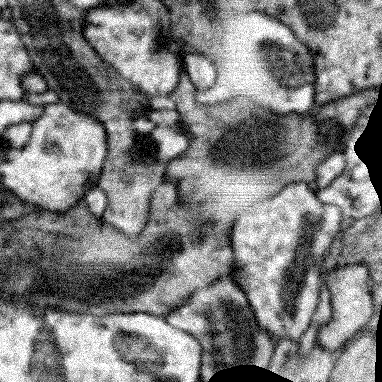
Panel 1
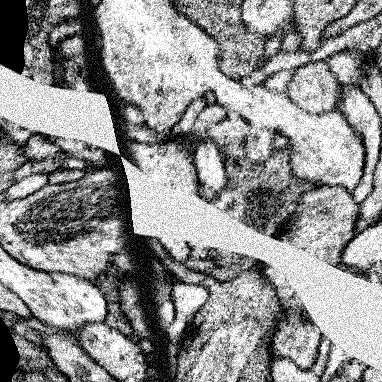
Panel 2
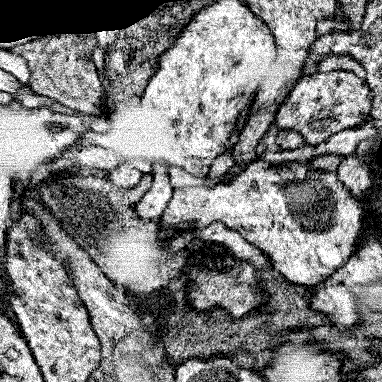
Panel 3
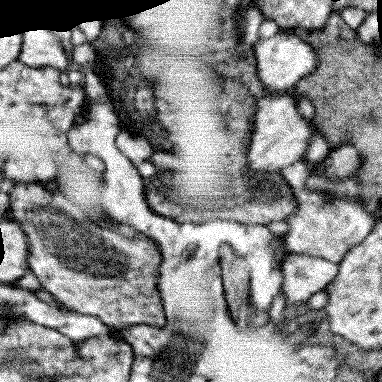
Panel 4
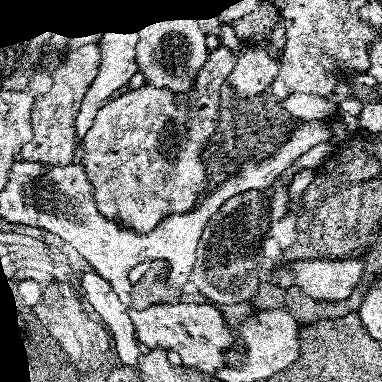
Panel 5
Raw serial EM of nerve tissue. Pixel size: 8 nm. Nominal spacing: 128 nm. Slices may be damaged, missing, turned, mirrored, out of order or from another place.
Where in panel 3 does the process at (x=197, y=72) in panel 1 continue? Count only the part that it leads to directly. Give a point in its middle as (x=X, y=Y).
(x=126, y=177)

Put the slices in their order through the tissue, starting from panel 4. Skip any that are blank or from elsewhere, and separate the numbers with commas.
4, 5, 2, 3, 1

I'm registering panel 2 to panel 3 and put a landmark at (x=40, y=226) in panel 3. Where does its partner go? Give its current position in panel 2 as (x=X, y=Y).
(x=325, y=202)

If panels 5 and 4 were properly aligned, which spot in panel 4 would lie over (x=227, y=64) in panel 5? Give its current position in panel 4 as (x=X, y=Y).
(x=33, y=182)

